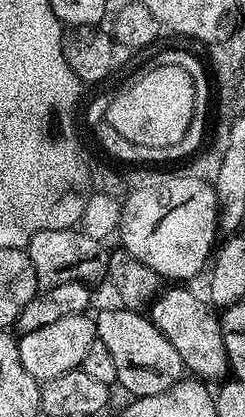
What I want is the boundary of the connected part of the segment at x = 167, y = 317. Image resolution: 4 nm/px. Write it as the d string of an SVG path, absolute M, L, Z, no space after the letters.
M187 288L168 291L165 289L152 304L152 323L160 329L162 336L166 336L166 340L170 340L170 344L174 344L174 348L178 348L178 356L182 356L185 367L191 373L192 370L196 373L193 375L209 380L208 378L223 379L223 374L229 373L228 353L224 334L220 331L220 320L215 313L211 314L213 311L208 304L197 301Z

